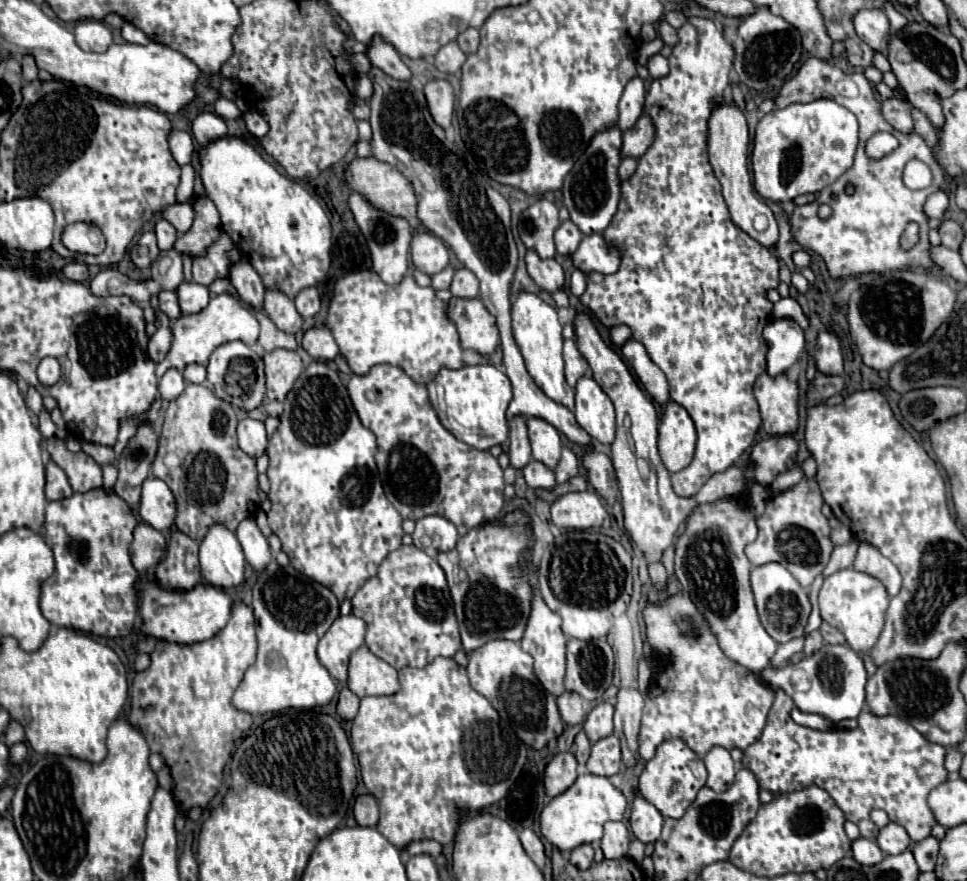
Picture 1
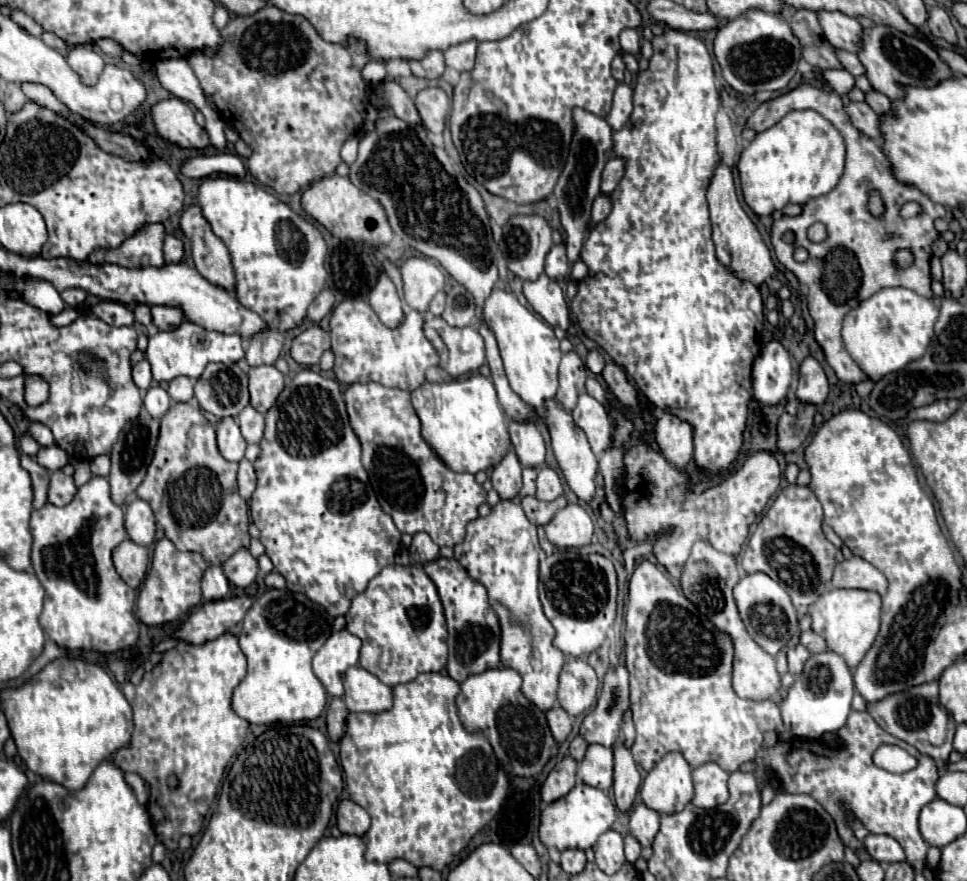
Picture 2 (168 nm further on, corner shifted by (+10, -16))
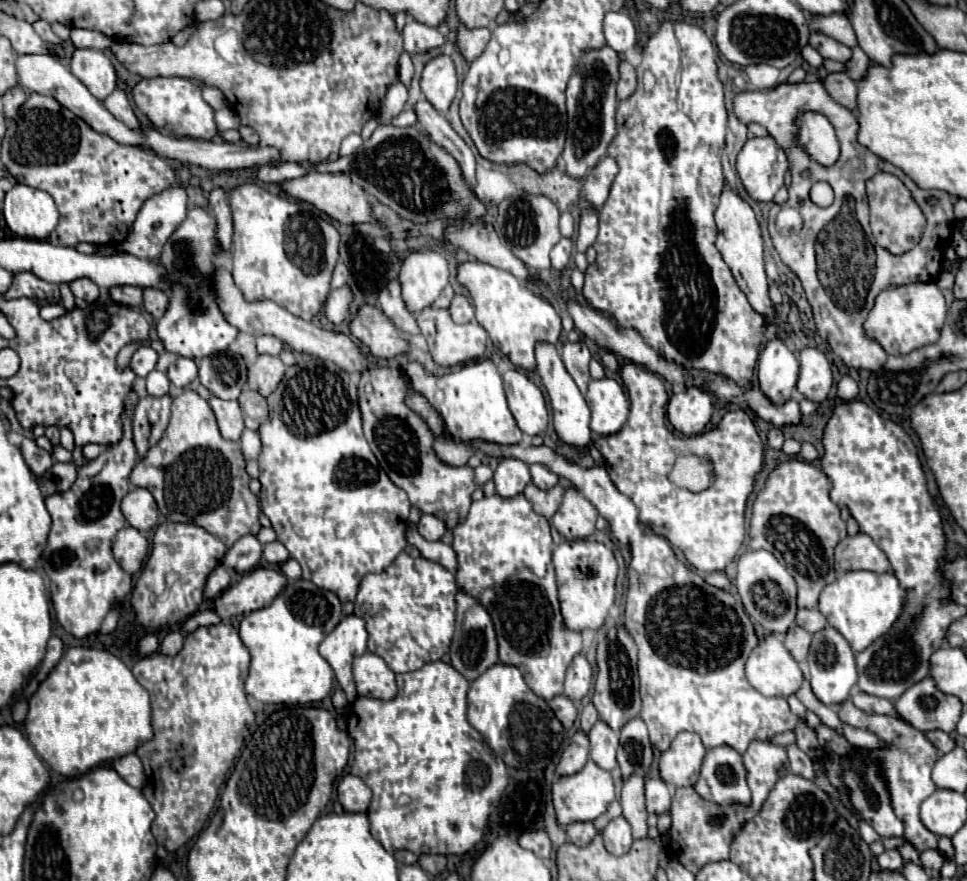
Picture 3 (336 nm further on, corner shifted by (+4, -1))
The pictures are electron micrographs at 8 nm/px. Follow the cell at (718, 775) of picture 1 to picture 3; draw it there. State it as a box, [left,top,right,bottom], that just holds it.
[695,745,751,805]

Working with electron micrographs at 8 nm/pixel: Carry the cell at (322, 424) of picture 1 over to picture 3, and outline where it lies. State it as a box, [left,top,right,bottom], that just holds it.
[259,359,411,603]

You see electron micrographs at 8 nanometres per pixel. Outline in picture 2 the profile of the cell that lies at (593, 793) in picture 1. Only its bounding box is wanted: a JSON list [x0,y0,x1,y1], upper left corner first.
[539,782,617,852]

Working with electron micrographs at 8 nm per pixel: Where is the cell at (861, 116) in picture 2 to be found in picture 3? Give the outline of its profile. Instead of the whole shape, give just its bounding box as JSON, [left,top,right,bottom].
[821,73,857,111]

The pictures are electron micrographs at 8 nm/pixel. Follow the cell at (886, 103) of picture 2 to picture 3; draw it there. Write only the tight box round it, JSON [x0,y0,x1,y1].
[845,47,871,81]

